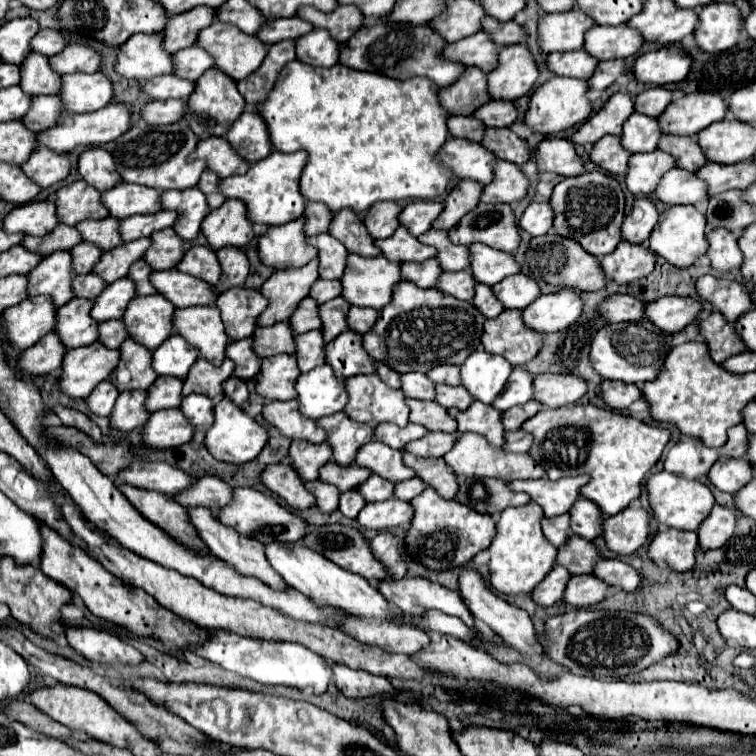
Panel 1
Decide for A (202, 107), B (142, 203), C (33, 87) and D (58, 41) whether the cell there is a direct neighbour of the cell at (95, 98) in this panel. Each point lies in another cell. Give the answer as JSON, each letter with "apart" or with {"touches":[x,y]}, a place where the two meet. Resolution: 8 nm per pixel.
{"A":"apart","B":"apart","C":{"touches":[61,84]},"D":"apart"}

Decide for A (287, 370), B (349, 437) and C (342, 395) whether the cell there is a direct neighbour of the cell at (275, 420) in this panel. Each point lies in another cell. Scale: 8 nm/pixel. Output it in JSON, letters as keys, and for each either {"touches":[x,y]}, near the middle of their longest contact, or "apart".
{"A":{"touches":[281,400]},"B":{"touches":[324,430]},"C":{"touches":[302,412]}}

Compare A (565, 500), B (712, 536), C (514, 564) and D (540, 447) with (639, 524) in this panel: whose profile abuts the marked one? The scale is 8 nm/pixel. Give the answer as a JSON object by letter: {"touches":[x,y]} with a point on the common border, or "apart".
{"A":"apart","B":"apart","C":"apart","D":{"touches":[620,510]}}

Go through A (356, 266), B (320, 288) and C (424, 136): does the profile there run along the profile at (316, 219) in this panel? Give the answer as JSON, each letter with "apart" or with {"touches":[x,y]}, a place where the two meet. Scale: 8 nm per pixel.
{"A":"apart","B":"apart","C":{"touches":[323,203]}}

